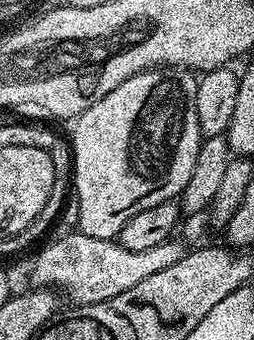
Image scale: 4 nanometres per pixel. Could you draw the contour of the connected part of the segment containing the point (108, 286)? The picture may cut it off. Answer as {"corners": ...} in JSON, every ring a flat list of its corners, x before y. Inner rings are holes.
{"corners":[[77,231,52,239,37,255,32,277,37,286,51,287,61,294,64,292,73,306,93,305,114,299,114,295,130,291,130,287,142,283,142,279,150,279,150,275,158,275,158,271,166,271,166,267,181,261,185,252,185,246,176,239,158,243,158,247,149,247,147,251,126,251,119,240,94,239]]}

